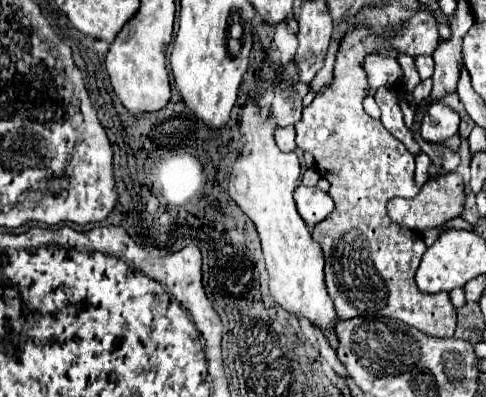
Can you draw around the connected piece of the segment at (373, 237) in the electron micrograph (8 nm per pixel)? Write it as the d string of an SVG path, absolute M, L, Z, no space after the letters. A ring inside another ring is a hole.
M354 28L352 32L348 32L336 54L332 84L324 92L320 92L310 106L304 108L302 120L296 124L296 144L298 148L314 156L316 170L320 172L322 178L328 178L332 184L328 194L334 198L336 204L334 212L326 220L314 226L312 238L324 250L326 288L340 320L354 318L358 314L368 316L374 310L374 314L378 316L400 320L408 326L418 328L428 336L450 338L456 328L456 310L450 304L448 292L438 292L438 294L420 292L414 280L420 258L426 252L422 234L390 222L386 214L386 202L390 198L400 194L418 194L418 188L414 186L414 156L404 148L404 144L398 138L394 138L382 126L380 120L372 120L362 108L368 82L364 70L360 68L360 62L364 60L364 56L372 52L376 52L376 40L368 28Z

